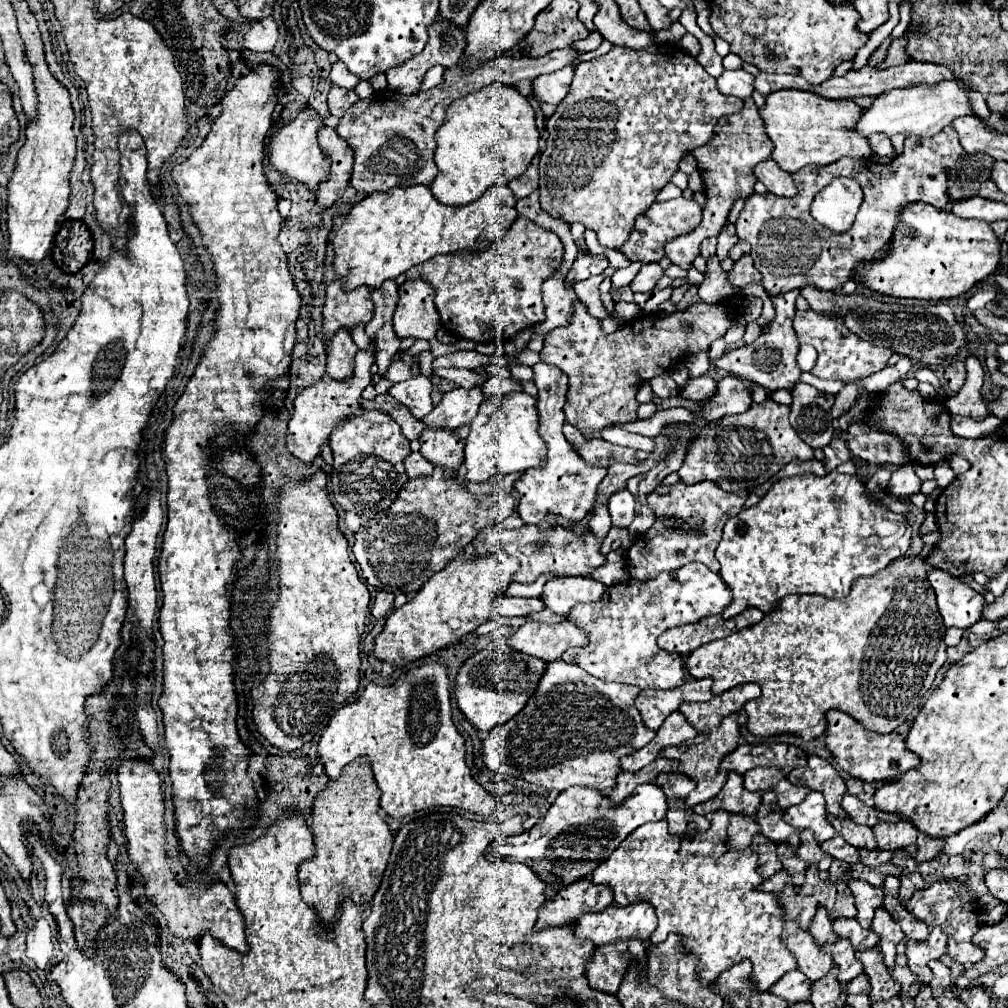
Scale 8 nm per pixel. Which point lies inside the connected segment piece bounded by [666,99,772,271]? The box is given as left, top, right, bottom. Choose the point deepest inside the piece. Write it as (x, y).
(726, 163)

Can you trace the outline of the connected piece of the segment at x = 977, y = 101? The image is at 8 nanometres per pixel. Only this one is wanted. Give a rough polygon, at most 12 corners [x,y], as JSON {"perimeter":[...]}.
{"perimeter":[[968,91],[972,115],[986,123],[990,111],[982,93]]}

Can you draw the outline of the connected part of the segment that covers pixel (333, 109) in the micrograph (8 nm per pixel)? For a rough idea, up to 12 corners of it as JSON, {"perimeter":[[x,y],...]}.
{"perimeter":[[332,87],[328,93],[330,115],[342,117],[358,101],[352,89]]}

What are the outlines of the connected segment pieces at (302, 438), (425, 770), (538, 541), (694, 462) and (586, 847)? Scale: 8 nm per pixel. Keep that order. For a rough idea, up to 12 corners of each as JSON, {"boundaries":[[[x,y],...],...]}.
{"boundaries":[[[372,351],[352,379],[324,377],[298,393],[286,447],[310,465],[330,433],[360,407]],[[444,665],[370,683],[318,741],[328,781],[370,759],[382,809],[492,815]],[[486,527],[476,557],[502,547],[520,561],[518,583],[600,567],[600,541],[564,527]],[[766,399],[700,431],[676,471],[752,491],[814,459],[786,405]],[[652,783],[614,805],[592,789],[560,793],[494,859],[562,887],[586,879],[640,825],[664,819]]]}

